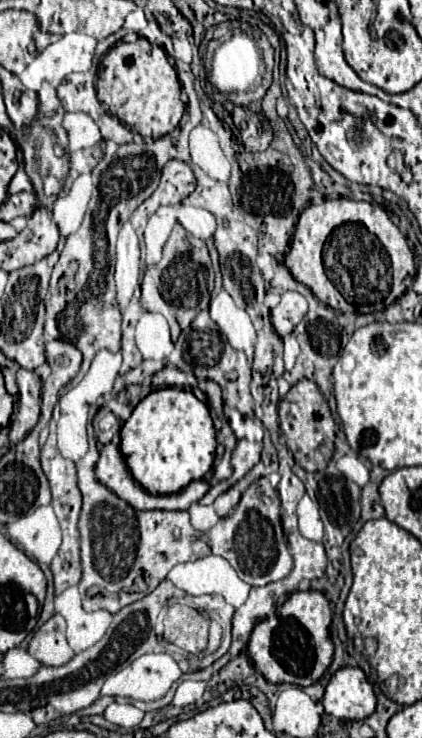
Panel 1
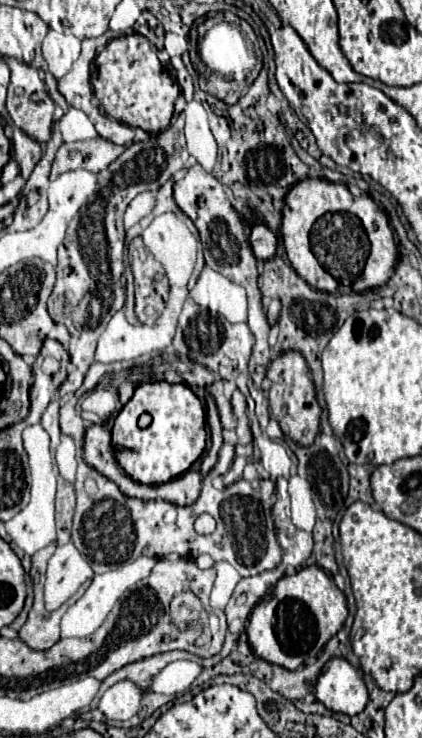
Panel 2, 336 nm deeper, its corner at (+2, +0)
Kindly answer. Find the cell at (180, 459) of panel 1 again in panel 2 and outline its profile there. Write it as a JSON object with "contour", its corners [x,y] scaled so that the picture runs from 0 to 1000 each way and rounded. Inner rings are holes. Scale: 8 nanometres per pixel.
{"contour":[[[341,518],[327,520],[318,528],[318,537],[294,547],[284,561],[270,569],[265,580],[265,604],[270,618],[280,629],[299,637],[299,642],[332,653],[332,656],[389,656],[408,648],[422,648],[436,642],[483,612],[488,604],[488,566],[483,566],[483,550],[474,539],[441,523],[441,520],[403,520],[403,518]],[[351,558],[360,564],[360,577],[327,580],[322,569],[332,561]]]}

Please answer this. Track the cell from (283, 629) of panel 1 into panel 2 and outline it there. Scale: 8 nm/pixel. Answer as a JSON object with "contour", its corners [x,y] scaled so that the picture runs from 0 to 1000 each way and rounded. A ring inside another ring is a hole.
{"contour":[[[720,767],[692,780],[668,780],[649,791],[640,810],[602,821],[583,856],[607,889],[678,908],[701,908],[758,886],[768,873],[815,848],[820,835],[815,802],[796,797],[763,770]]]}

